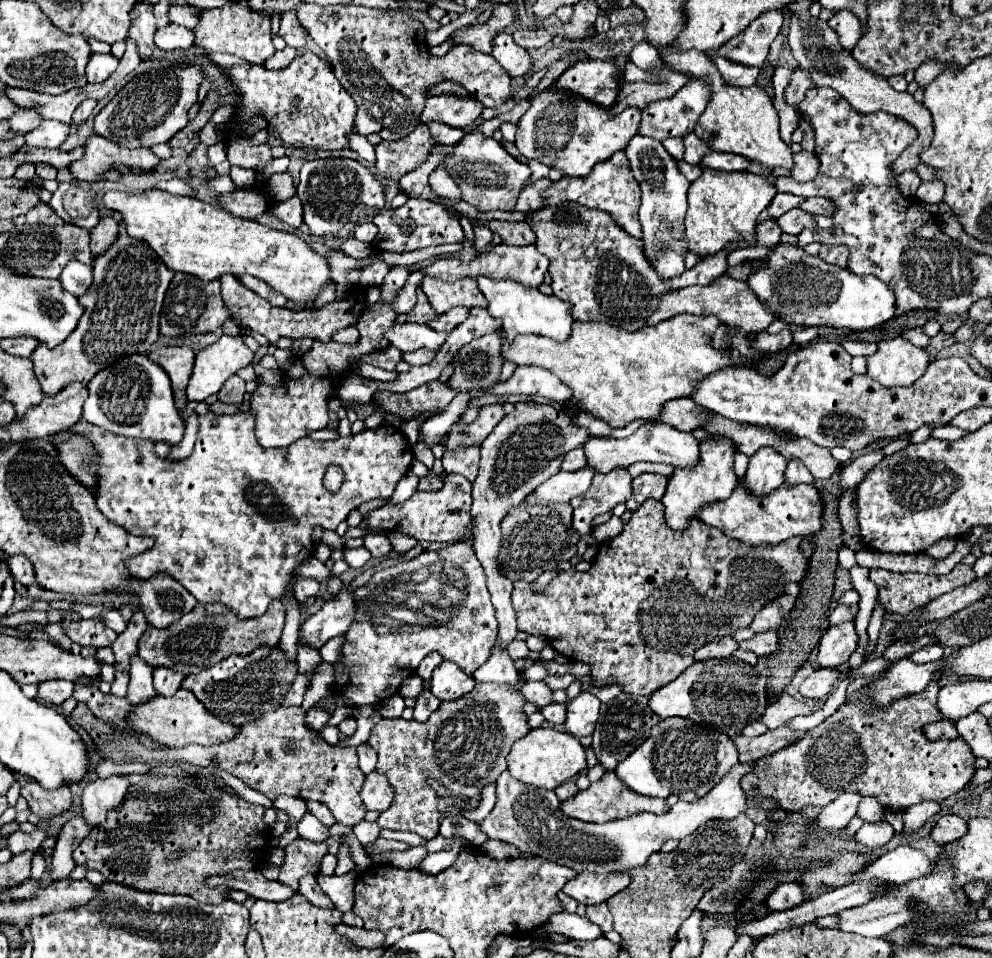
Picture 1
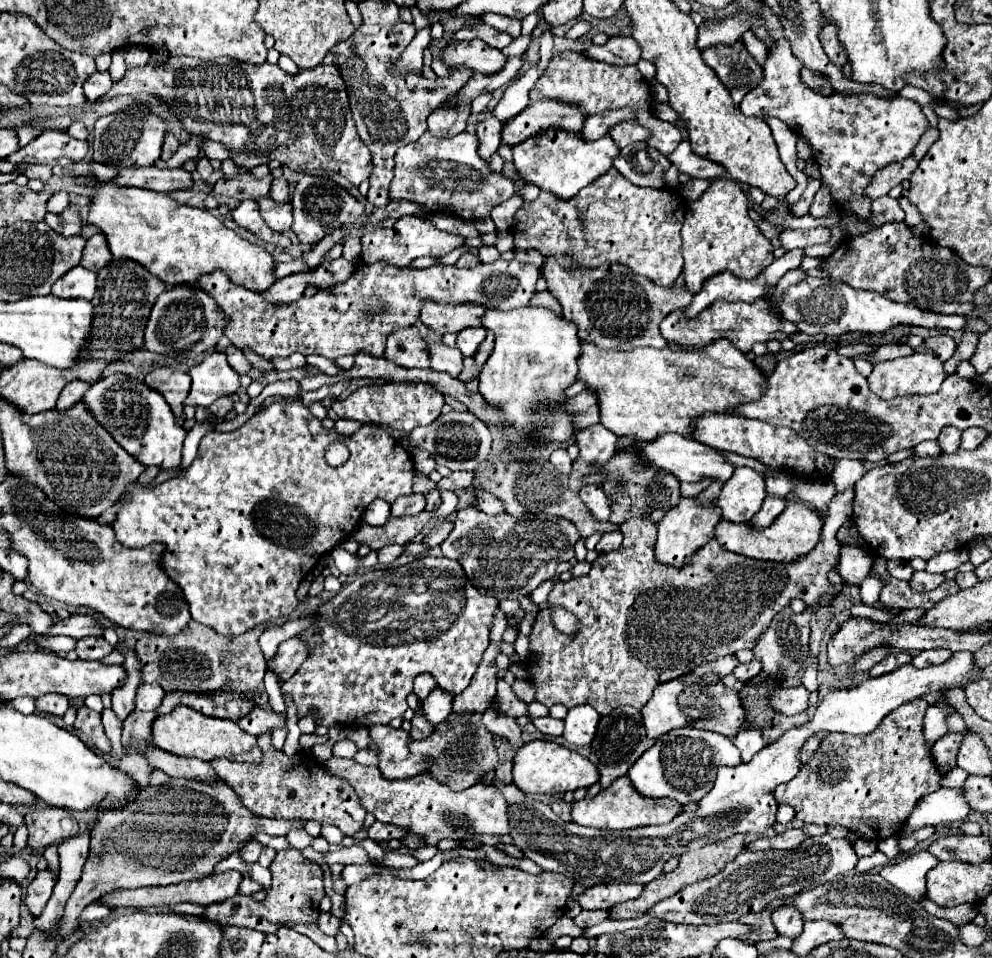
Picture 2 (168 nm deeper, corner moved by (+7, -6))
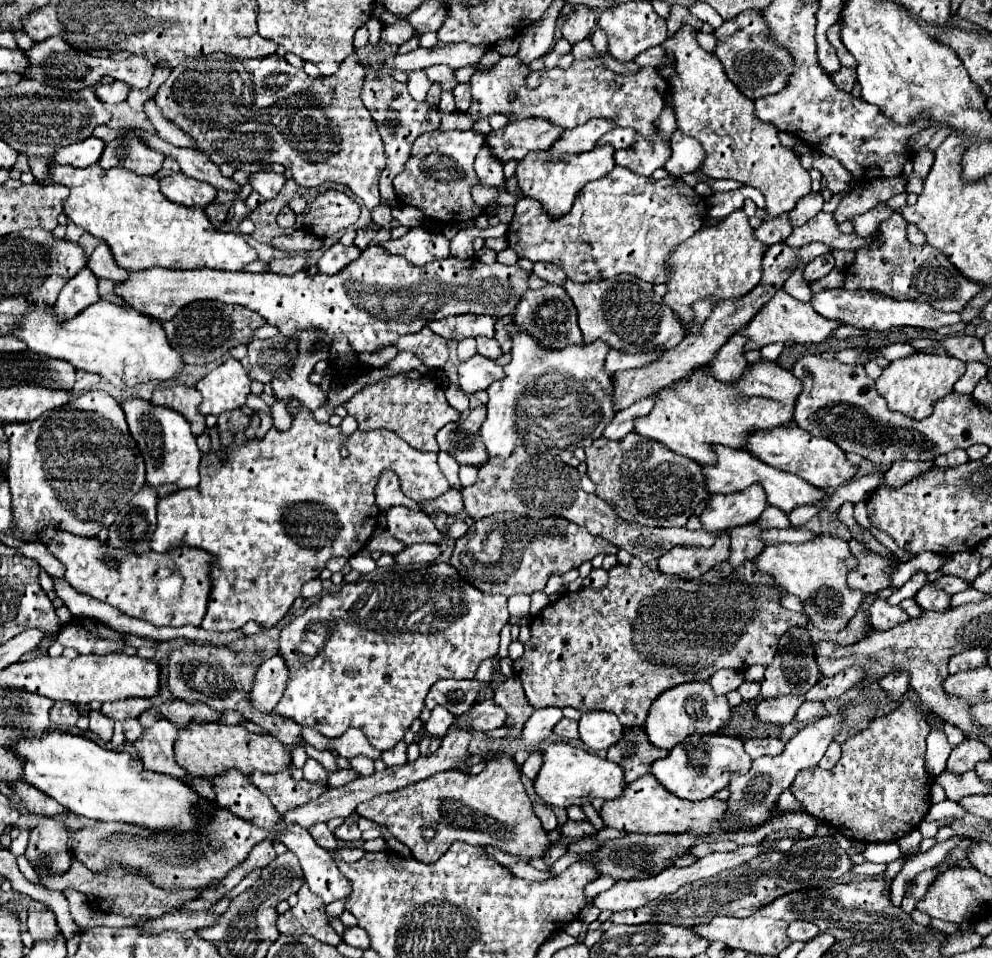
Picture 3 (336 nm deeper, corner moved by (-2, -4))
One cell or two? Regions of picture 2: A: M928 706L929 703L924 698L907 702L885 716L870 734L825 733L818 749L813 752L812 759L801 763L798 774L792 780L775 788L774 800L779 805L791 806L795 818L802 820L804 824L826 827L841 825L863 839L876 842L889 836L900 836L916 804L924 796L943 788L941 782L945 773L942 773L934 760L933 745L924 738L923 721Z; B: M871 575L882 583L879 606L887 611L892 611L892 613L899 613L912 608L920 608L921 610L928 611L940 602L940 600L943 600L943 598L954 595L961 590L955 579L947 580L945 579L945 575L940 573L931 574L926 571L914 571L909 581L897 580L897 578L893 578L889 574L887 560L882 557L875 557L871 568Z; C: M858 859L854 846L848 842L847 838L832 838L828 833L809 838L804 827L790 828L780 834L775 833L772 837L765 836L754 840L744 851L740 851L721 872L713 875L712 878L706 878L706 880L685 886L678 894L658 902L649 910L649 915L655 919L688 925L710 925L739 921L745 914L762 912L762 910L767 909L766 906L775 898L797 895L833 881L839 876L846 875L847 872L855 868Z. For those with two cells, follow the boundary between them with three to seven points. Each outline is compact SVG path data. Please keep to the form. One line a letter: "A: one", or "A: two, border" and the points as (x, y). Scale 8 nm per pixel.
A: one
B: two, border (944, 578), (935, 588), (918, 592), (909, 585), (909, 581)
C: two, border (808, 838), (798, 845), (789, 848), (768, 848), (762, 850), (746, 848)

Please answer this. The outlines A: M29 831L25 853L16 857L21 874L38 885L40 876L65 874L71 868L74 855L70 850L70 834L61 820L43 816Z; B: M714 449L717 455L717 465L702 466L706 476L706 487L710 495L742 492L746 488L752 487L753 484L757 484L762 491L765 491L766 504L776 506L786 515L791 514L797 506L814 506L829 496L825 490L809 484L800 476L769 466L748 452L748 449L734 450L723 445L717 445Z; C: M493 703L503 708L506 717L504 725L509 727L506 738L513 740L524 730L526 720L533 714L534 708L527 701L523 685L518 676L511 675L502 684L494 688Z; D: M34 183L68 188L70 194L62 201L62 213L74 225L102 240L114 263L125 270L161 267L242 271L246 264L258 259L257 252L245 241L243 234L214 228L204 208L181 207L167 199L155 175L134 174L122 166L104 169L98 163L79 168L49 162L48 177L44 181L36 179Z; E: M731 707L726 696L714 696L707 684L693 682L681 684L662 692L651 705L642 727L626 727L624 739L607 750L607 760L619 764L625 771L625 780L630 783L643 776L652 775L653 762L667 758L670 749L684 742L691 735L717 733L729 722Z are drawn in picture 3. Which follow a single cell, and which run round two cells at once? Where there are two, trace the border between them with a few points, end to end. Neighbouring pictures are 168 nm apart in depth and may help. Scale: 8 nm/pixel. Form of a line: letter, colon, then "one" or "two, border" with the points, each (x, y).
A: two, border (24, 854), (30, 865), (39, 876)
B: one
C: one
D: one
E: two, border (643, 726), (648, 741), (654, 746), (668, 751)

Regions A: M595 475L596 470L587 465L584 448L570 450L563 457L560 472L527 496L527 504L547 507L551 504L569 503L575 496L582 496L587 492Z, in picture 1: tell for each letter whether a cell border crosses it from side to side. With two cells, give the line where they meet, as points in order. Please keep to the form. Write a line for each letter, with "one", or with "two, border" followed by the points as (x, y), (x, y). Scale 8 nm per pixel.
A: two, border (586, 465), (574, 471), (560, 471)

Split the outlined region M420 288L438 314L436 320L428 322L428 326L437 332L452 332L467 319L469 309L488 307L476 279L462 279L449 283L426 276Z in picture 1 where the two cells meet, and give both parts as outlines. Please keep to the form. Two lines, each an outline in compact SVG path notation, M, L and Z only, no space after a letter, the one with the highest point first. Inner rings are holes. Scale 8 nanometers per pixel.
M426 276L420 287L438 315L455 307L486 308L488 302L479 290L476 279L462 279L454 283Z
M455 307L452 311L446 312L446 314L438 315L436 320L428 322L428 326L431 329L435 329L437 332L452 332L461 322L465 321L469 315L469 309L464 307Z

